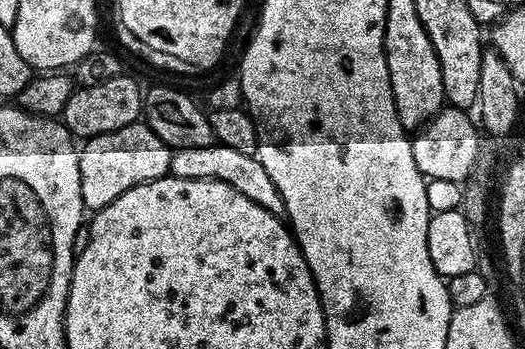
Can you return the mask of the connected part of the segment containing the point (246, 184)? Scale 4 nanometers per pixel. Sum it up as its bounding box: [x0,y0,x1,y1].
[169,144,286,216]

